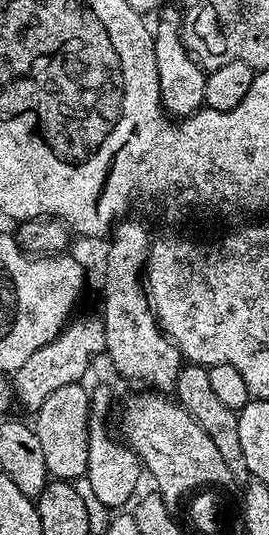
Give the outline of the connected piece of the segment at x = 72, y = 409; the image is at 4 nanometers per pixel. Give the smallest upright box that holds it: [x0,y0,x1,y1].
[32,383,90,481]

